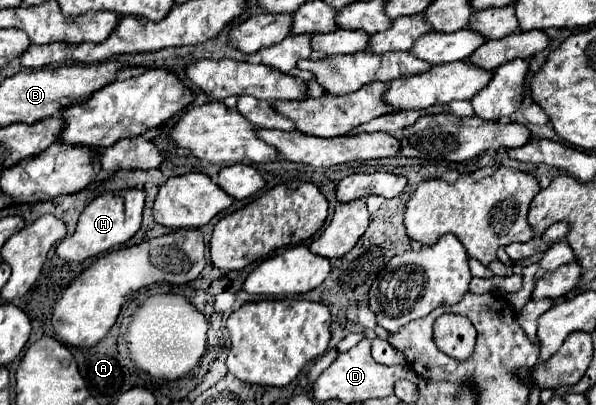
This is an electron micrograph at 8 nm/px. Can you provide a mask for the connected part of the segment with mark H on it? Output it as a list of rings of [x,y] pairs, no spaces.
[[[124,189],[98,195],[92,203],[86,205],[82,211],[76,231],[72,237],[66,237],[56,247],[56,255],[64,261],[84,261],[90,257],[98,257],[122,243],[126,243],[142,225],[142,211],[144,211],[144,193],[138,189]]]

